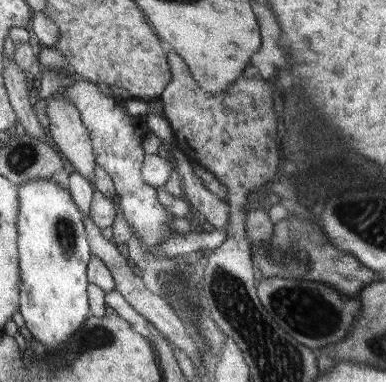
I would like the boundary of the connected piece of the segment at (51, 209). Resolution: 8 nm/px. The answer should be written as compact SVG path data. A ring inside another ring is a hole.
M28 178L18 184L18 216L16 244L19 256L19 312L24 328L36 338L46 350L58 350L83 326L90 314L87 303L86 269L90 260L86 243L86 230L82 226L81 213L71 201L68 191L48 178Z

